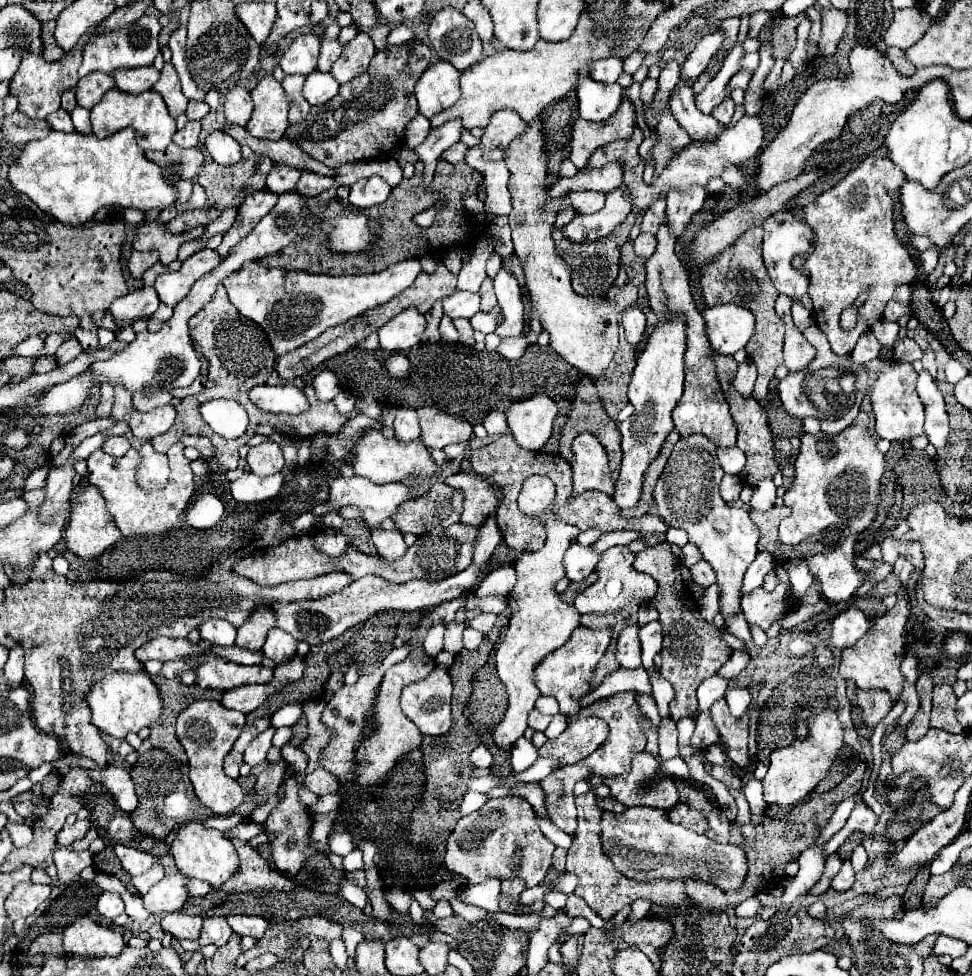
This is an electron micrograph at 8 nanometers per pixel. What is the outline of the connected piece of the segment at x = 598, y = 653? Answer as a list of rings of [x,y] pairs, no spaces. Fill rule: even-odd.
[[[578,626],[570,640],[550,652],[538,666],[536,666],[536,672],[534,672],[534,684],[536,688],[540,690],[542,696],[554,696],[560,704],[560,710],[568,712],[570,716],[574,716],[580,706],[578,706],[578,698],[586,696],[588,694],[588,682],[592,678],[592,670],[594,666],[598,664],[598,660],[604,656],[604,652],[608,650],[612,642],[612,628],[602,628],[602,630],[590,630],[590,628],[584,628],[584,626]]]

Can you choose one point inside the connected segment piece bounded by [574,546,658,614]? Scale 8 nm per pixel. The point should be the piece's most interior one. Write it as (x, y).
(618, 583)

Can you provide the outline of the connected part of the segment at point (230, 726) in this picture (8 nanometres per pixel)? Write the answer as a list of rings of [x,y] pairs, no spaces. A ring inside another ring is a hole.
[[[196,700],[184,712],[180,712],[176,720],[176,736],[188,754],[188,768],[190,768],[188,776],[196,790],[196,796],[204,806],[208,806],[220,816],[232,814],[236,806],[242,804],[244,796],[253,796],[257,805],[266,802],[268,797],[266,790],[260,793],[254,790],[242,790],[242,786],[234,778],[224,774],[224,758],[238,740],[240,730],[244,730],[244,724],[246,724],[246,716],[242,712],[228,710],[214,700]]]

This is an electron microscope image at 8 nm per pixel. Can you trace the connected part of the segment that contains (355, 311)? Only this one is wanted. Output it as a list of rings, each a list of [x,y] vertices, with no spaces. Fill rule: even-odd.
[[[416,258],[388,266],[378,274],[362,276],[324,276],[308,272],[286,272],[282,268],[266,268],[258,262],[244,264],[238,272],[224,280],[228,296],[238,312],[264,328],[276,354],[282,356],[290,350],[320,336],[326,328],[344,324],[376,306],[386,304],[402,290],[412,286],[422,266]]]

